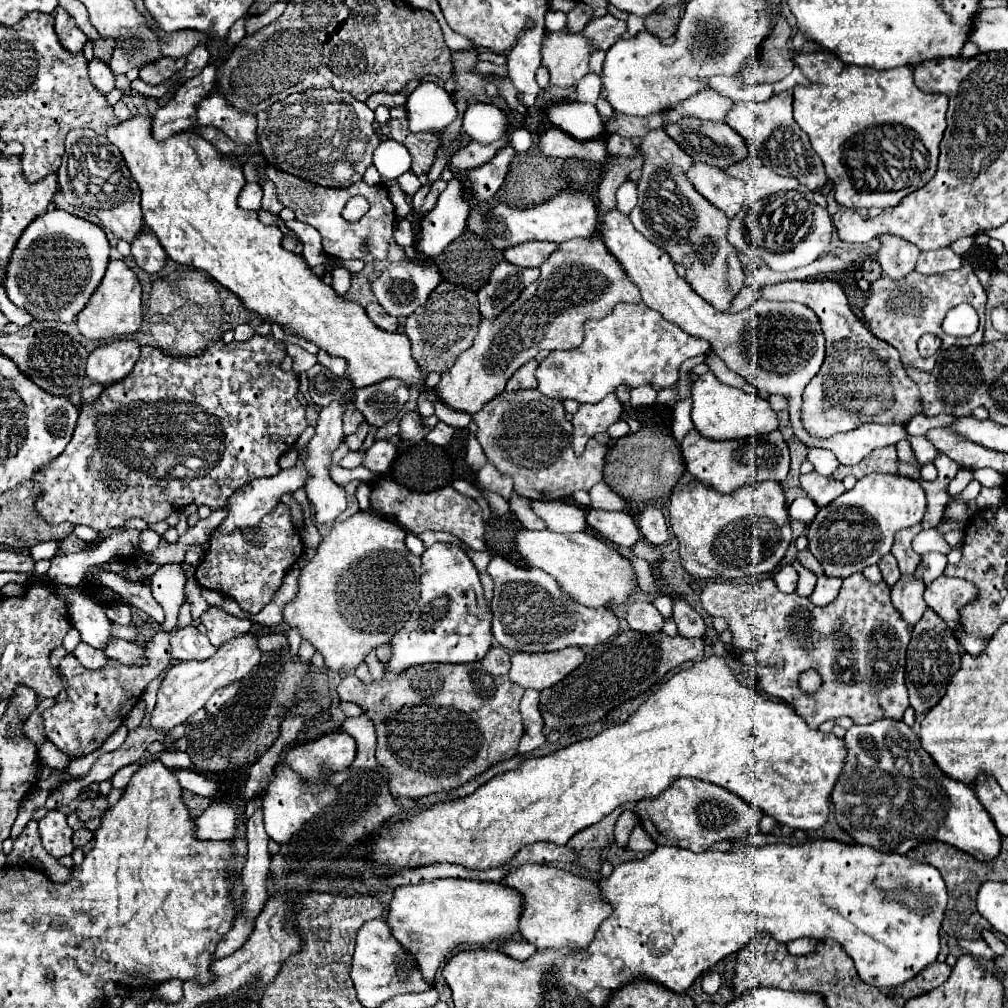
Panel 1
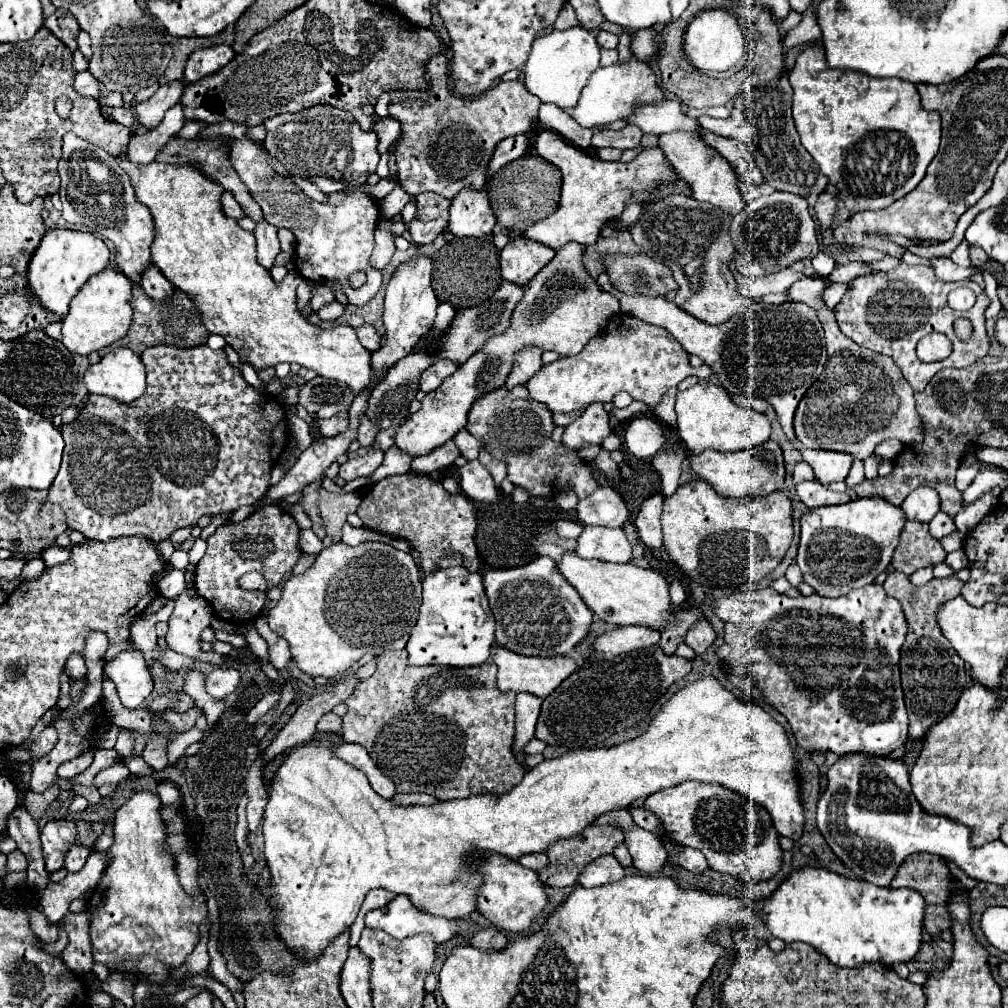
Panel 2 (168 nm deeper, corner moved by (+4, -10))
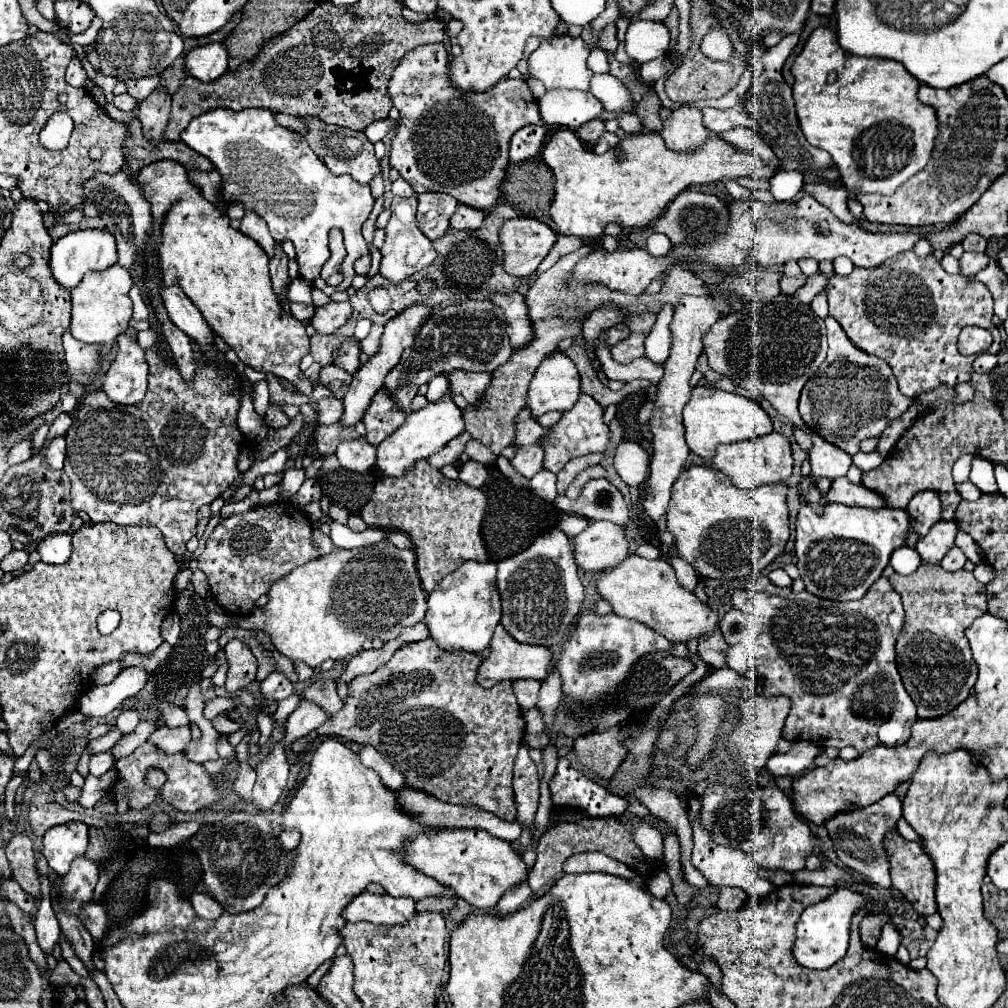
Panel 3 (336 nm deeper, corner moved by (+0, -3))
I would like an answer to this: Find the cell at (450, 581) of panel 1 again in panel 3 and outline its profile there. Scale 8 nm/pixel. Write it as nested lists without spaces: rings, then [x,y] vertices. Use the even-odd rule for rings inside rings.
[[[467,561],[453,573],[445,575],[443,581],[427,595],[427,613],[423,623],[429,629],[429,639],[443,651],[469,651],[481,653],[489,647],[493,629],[501,619],[501,601],[495,583],[497,565],[493,561],[477,563]]]

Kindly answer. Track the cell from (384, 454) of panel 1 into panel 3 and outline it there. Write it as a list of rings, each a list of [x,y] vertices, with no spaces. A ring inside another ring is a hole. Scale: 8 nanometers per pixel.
[[[363,437],[347,439],[347,441],[339,443],[335,455],[337,455],[343,469],[367,473],[377,461],[377,447],[367,443]]]

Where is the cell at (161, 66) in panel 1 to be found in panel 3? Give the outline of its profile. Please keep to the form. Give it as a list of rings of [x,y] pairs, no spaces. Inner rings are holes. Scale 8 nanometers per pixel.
[[[159,76],[149,77],[149,79],[139,79],[139,81],[127,81],[127,91],[131,97],[135,97],[137,101],[145,99],[157,85],[159,85]]]

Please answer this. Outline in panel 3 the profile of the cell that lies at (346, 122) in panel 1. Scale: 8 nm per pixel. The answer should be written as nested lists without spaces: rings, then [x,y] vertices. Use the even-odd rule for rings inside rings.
[[[309,115],[309,117],[297,117],[301,121],[305,121],[305,125],[309,127],[307,133],[303,135],[307,145],[313,149],[313,153],[337,175],[347,173],[351,175],[357,183],[367,185],[375,173],[379,173],[379,159],[375,157],[375,149],[373,143],[365,137],[365,133],[361,131],[353,131],[353,129],[345,129],[339,125],[329,125],[323,119]]]

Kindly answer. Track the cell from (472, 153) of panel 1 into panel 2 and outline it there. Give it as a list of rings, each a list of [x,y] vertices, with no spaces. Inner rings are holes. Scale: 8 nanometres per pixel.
[[[525,134],[505,138],[501,144],[497,144],[495,154],[493,154],[491,162],[489,162],[489,170],[497,172],[499,168],[503,168],[503,164],[509,164],[511,160],[521,158],[527,150],[529,150],[529,138]]]

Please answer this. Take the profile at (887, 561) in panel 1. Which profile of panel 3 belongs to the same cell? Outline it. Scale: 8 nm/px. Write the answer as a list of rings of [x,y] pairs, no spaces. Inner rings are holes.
[[[923,563],[913,575],[899,575],[893,573],[889,577],[893,589],[901,595],[905,607],[905,625],[897,637],[897,667],[901,673],[901,681],[917,705],[919,719],[933,719],[941,717],[955,709],[961,701],[965,701],[977,681],[977,665],[971,657],[971,649],[965,639],[965,629],[979,617],[979,613],[987,611],[987,601],[983,593],[983,585],[973,577],[971,571],[943,571],[939,565]]]

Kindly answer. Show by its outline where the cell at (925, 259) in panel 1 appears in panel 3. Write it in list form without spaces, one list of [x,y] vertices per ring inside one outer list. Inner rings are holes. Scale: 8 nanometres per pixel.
[[[963,253],[963,257],[959,259],[961,273],[967,277],[975,277],[987,263],[989,263],[989,257],[985,253]]]

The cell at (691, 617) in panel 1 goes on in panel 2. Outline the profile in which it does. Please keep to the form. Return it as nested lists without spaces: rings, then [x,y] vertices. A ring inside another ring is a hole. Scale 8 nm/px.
[[[701,620],[693,630],[687,632],[685,636],[685,644],[691,646],[695,650],[697,656],[701,656],[703,652],[707,652],[715,642],[715,630],[709,626],[707,620]]]

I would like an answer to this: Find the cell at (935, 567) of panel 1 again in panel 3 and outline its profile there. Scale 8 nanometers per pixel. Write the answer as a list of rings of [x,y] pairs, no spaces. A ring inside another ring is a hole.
[[[953,545],[953,547],[947,551],[947,555],[943,557],[941,567],[943,567],[945,571],[957,571],[957,569],[963,569],[965,561],[967,561],[967,557],[963,555],[963,551]]]

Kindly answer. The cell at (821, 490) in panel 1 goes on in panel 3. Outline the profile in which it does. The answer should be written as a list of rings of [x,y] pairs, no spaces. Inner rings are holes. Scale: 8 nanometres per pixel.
[[[845,477],[833,481],[831,489],[825,493],[825,501],[863,505],[863,507],[885,507],[885,501],[881,497],[877,497],[877,493],[863,489],[863,485],[855,485]]]

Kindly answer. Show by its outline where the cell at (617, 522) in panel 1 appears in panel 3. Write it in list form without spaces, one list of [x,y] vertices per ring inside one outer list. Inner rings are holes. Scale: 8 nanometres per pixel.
[[[589,521],[587,529],[573,539],[577,565],[587,573],[597,573],[617,565],[629,555],[625,529],[611,521]]]

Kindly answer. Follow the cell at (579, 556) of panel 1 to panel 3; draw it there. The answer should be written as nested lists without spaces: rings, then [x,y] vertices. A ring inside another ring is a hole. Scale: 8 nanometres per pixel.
[[[629,555],[615,567],[595,573],[595,589],[613,607],[613,613],[649,625],[671,643],[685,643],[693,637],[699,639],[699,635],[717,629],[717,615],[677,583],[675,571],[663,559],[651,561],[639,555]]]

